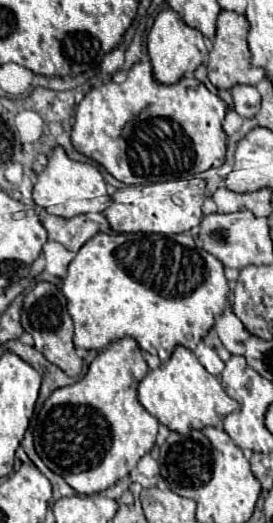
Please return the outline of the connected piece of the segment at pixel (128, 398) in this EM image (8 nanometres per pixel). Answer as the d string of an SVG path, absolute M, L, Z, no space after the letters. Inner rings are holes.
M126 336L94 358L80 382L58 388L42 406L34 428L36 452L78 494L98 494L114 486L156 444L160 424L138 402L138 384L146 372L138 342Z

